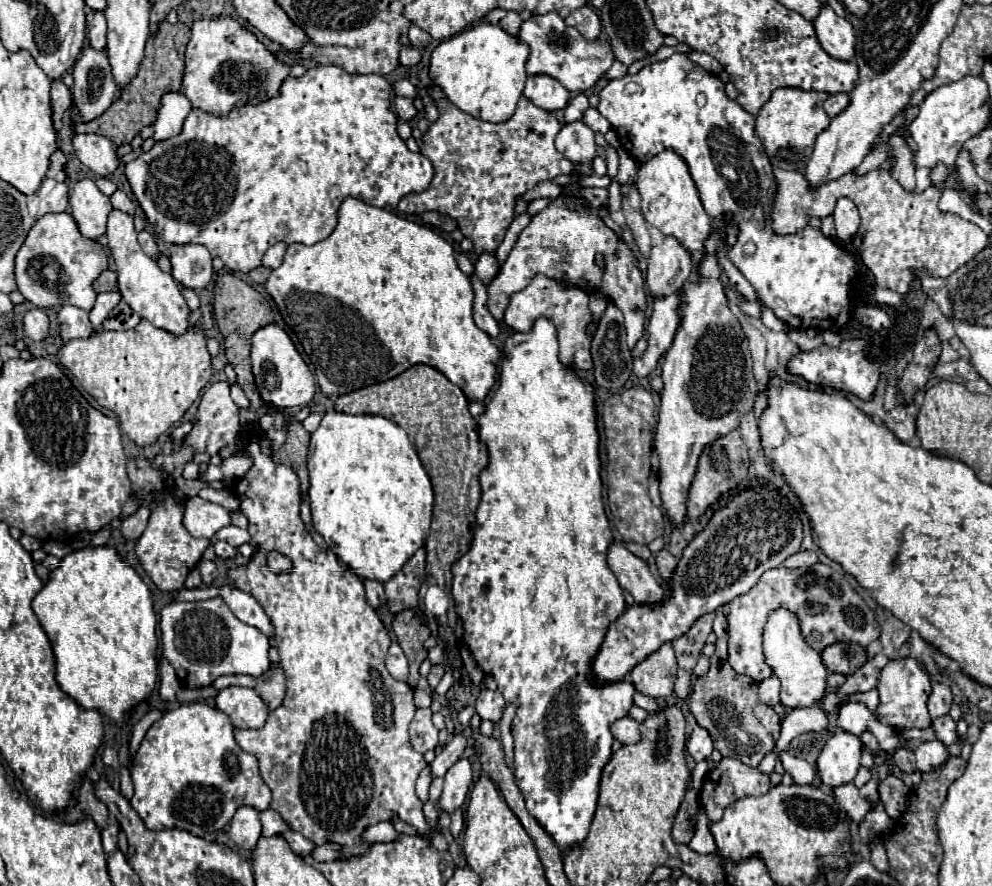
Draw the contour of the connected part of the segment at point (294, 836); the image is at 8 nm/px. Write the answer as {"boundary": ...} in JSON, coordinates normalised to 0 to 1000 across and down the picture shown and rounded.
{"boundary":[[[289,938],[289,940],[285,940],[285,945],[287,945],[287,949],[293,954],[293,958],[295,958],[299,965],[303,965],[303,967],[314,965],[314,960],[318,958],[318,951],[316,951],[316,949],[309,949],[309,945],[305,945],[303,940]]]}

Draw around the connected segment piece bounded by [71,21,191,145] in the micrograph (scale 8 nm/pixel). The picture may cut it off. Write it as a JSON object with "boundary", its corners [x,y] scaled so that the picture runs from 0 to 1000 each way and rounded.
{"boundary":[[[162,24],[158,28],[158,37],[150,40],[148,53],[146,53],[146,64],[140,73],[140,82],[132,89],[130,96],[126,96],[118,112],[112,116],[108,128],[100,130],[96,137],[90,139],[76,139],[76,125],[72,132],[72,148],[74,150],[98,150],[108,157],[112,157],[116,164],[132,161],[132,157],[146,143],[156,137],[158,121],[162,114],[162,107],[166,103],[180,103],[182,89],[184,89],[184,78],[186,78],[186,53],[191,49],[193,35],[186,26],[168,26]]]}

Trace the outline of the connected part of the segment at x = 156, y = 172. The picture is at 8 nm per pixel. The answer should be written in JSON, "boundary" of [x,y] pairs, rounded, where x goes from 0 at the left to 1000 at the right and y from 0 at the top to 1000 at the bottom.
{"boundary":[[[322,73],[322,76],[311,78],[303,89],[289,87],[287,94],[283,96],[279,109],[265,114],[261,119],[247,119],[247,121],[235,123],[229,132],[217,132],[203,123],[195,123],[184,141],[182,152],[156,161],[152,170],[142,173],[136,182],[126,186],[126,198],[128,198],[128,204],[132,209],[136,225],[140,227],[142,236],[146,238],[148,249],[152,252],[152,256],[160,270],[164,270],[168,274],[207,277],[211,281],[211,286],[215,290],[225,292],[227,301],[233,304],[235,308],[251,308],[253,304],[263,299],[267,283],[281,272],[316,277],[320,272],[330,270],[336,263],[336,258],[340,256],[340,238],[348,222],[358,222],[370,231],[396,238],[406,220],[416,218],[416,216],[426,216],[432,211],[432,207],[436,202],[436,186],[428,175],[412,170],[408,159],[400,152],[400,130],[394,123],[392,105],[394,105],[394,96],[384,85],[354,85],[348,78],[342,78],[340,73]]]}

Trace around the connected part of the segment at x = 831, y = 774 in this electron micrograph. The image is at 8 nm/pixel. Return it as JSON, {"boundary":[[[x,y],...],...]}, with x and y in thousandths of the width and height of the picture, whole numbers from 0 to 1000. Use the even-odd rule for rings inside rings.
{"boundary":[[[844,825],[832,839],[824,854],[824,870],[832,886],[846,888],[864,875],[868,866],[868,834],[854,825]]]}

